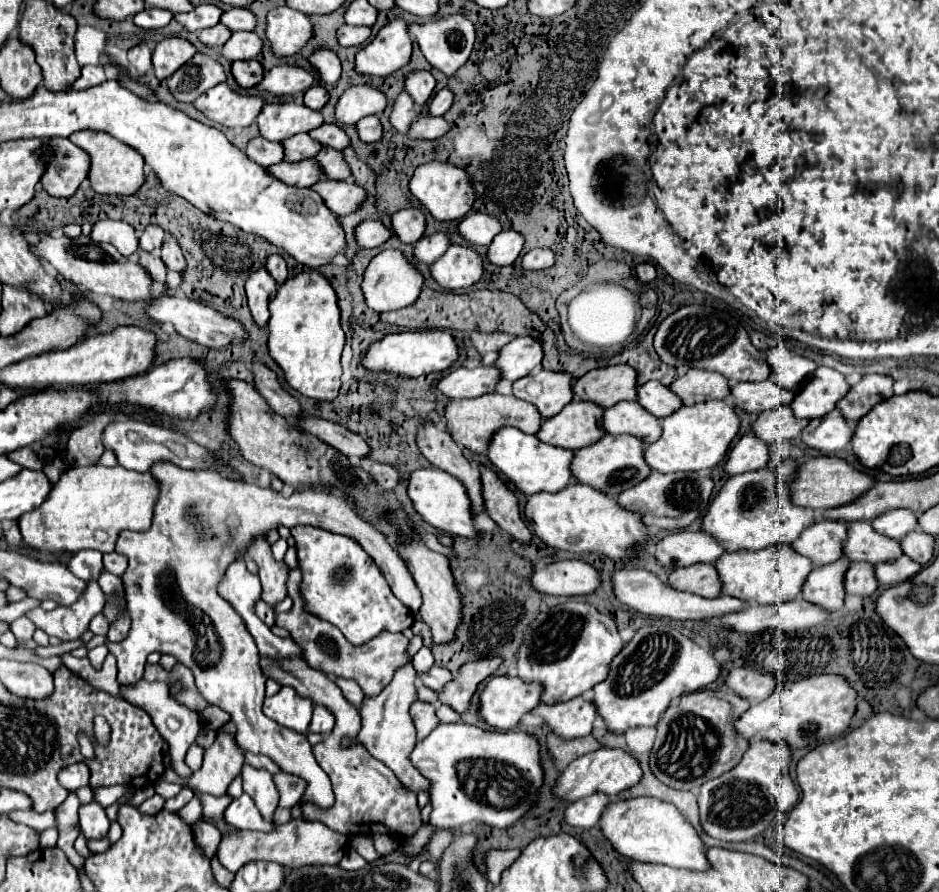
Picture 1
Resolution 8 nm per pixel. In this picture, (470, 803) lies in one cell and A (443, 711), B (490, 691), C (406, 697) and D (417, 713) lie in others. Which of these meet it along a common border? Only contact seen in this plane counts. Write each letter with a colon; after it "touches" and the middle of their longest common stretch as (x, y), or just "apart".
A: touches (450, 722)
B: touches (501, 730)
C: touches (417, 768)
D: touches (430, 732)

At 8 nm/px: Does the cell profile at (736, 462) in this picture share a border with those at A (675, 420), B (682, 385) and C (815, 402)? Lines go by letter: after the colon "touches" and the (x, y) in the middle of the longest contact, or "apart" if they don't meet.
A: touches (726, 454)
B: apart
C: apart

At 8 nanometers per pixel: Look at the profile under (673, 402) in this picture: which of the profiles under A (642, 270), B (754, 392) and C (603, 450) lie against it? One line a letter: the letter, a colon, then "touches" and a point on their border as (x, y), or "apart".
A: apart
B: apart
C: apart

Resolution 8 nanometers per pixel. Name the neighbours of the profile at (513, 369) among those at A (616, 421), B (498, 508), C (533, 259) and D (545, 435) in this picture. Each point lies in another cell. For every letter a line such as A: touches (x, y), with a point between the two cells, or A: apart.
A: apart
B: apart
C: apart
D: apart

